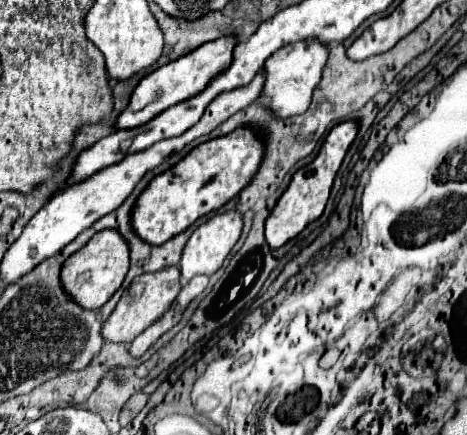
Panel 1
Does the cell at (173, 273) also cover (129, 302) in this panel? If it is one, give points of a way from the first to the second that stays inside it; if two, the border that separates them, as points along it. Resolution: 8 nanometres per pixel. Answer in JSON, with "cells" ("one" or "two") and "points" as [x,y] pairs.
{"cells":"one","points":[[139,301]]}

